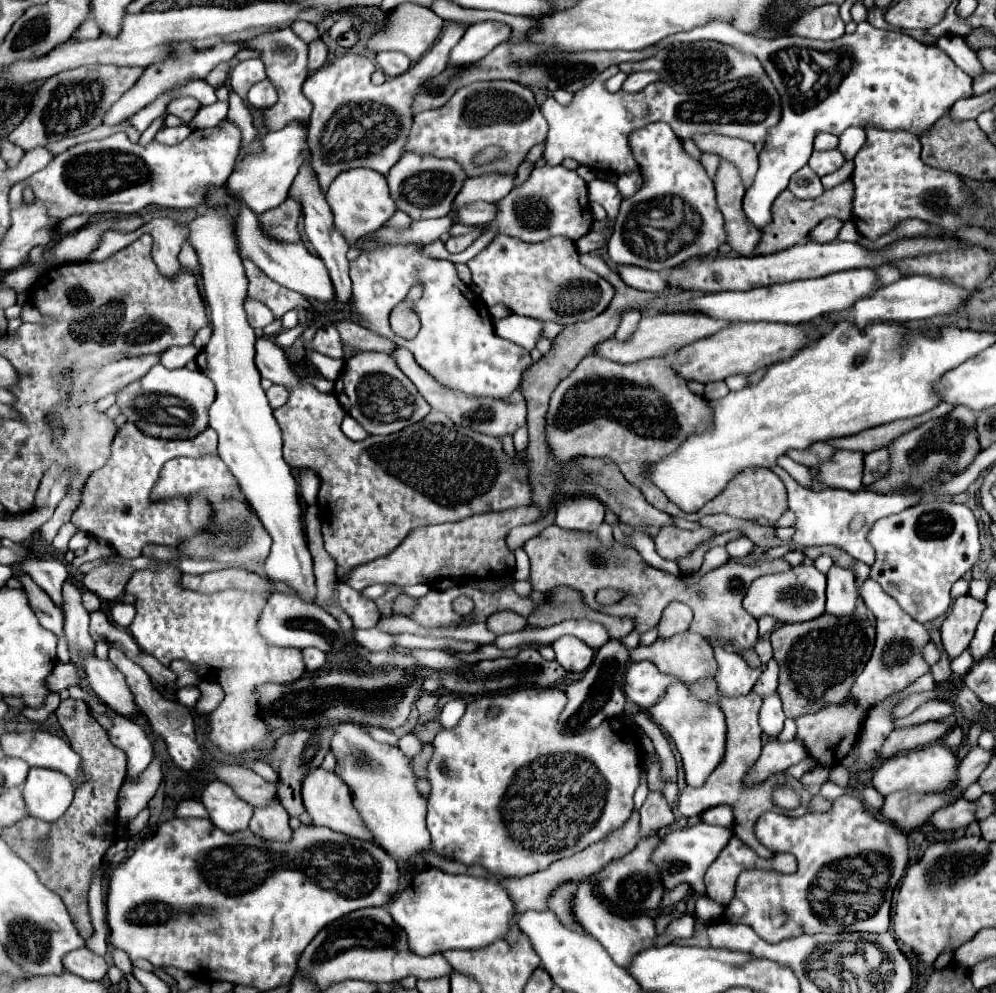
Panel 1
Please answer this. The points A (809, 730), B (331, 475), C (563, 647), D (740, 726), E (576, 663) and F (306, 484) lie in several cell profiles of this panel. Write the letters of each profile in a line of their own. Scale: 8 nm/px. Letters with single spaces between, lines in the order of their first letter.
A
B
C E
D
F

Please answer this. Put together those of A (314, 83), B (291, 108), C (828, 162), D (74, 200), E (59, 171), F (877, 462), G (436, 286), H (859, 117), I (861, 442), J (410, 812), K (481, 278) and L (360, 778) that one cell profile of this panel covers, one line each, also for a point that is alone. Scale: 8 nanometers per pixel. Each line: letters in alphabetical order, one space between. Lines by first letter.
A
B
C
D E
F
G
H
I
J L
K

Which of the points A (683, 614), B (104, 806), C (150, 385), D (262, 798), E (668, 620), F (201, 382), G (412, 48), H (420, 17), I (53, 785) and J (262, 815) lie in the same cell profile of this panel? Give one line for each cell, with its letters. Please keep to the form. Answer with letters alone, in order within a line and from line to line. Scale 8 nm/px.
A E
B
C F
D
G H
I
J

